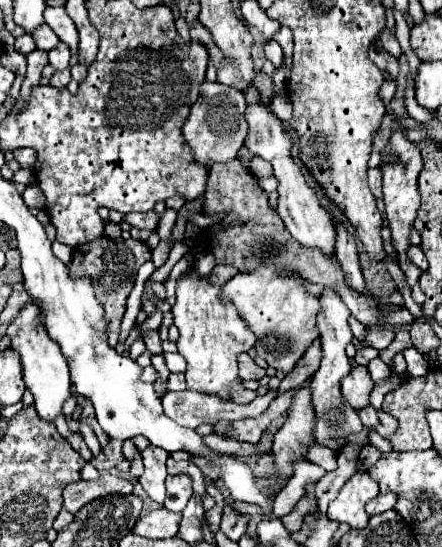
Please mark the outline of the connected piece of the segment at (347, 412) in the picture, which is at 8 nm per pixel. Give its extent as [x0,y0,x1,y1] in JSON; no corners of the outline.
[310,286,362,452]

